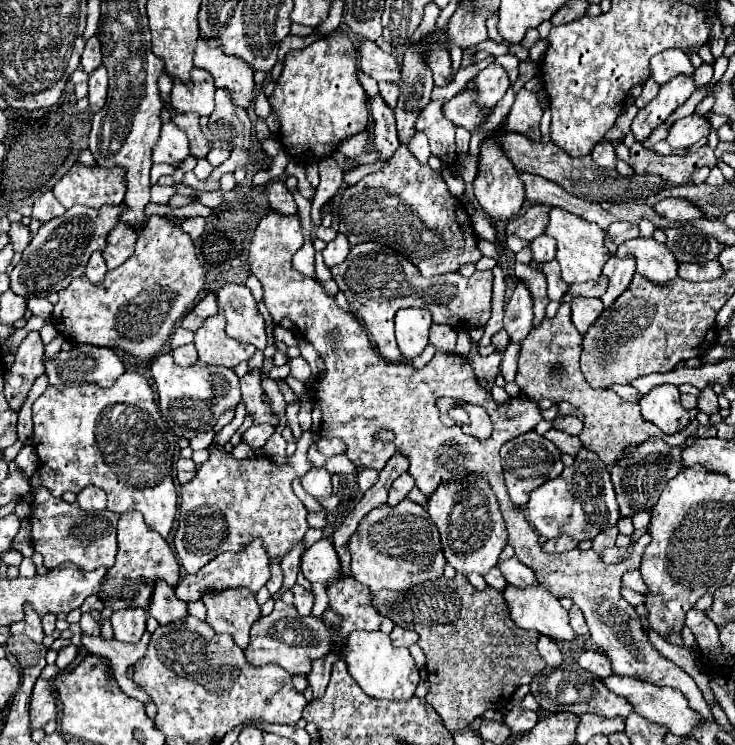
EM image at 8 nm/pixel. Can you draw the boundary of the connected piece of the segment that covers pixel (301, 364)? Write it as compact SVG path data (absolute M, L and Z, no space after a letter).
M303 356L293 358L289 366L291 366L291 374L293 374L297 380L309 382L309 380L313 378L313 372L311 372L311 368L309 368L309 364L307 364L307 360L305 360Z

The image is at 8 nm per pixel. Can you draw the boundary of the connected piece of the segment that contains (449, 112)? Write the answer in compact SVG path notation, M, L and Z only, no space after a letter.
M471 86L443 104L443 116L447 116L447 120L451 120L455 126L463 126L469 132L473 132L487 118L487 114L489 110L477 108L475 92Z

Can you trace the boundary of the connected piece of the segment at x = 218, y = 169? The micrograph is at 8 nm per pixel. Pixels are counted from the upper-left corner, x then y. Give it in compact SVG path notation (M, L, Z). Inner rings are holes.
M233 148L233 152L231 152L229 160L227 160L227 162L223 162L223 164L219 164L219 166L215 166L215 168L213 168L213 172L211 172L211 176L209 176L207 180L219 180L223 174L233 172L235 168L243 168L243 166L247 166L249 162L251 162L251 156L249 156L249 152L247 152L247 150Z

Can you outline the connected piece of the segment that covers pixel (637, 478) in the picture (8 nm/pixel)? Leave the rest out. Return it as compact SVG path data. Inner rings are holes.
M699 426L697 434L691 434L681 446L669 446L661 438L651 438L635 454L625 456L615 466L611 466L611 478L613 478L613 486L615 486L615 492L617 492L617 502L619 502L621 516L633 516L639 510L651 510L657 504L657 500L659 500L663 488L667 486L667 482L679 474L683 446L691 444L691 440L697 438L697 436L699 438L709 438L709 436L715 436L715 434L717 434L715 428Z

